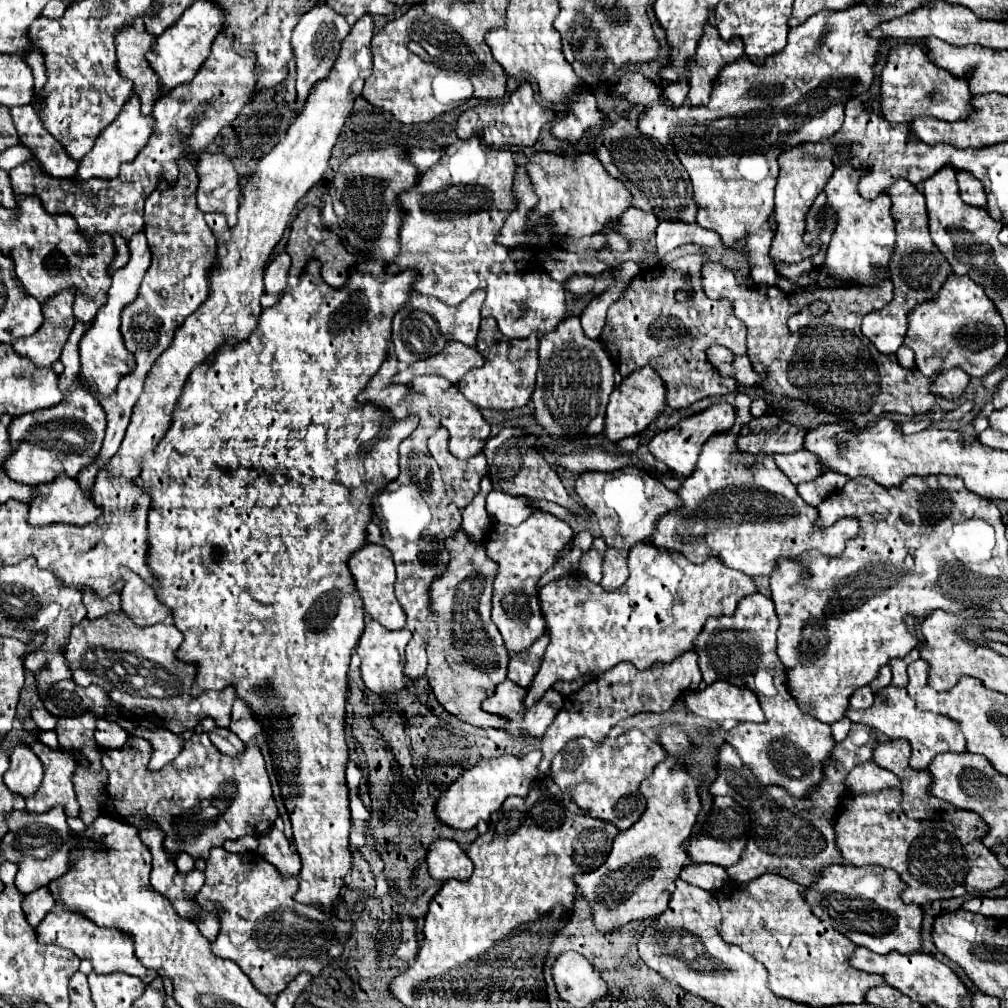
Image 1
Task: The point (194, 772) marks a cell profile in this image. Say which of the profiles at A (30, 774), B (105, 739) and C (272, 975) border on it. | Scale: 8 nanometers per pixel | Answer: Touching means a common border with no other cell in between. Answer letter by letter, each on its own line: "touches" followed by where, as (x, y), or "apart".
A: apart
B: touches (118, 747)
C: touches (211, 848)

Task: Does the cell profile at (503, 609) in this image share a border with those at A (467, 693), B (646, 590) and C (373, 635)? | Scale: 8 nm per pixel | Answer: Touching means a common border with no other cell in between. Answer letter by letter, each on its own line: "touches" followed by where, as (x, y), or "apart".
A: touches (492, 597)
B: touches (543, 616)
C: apart

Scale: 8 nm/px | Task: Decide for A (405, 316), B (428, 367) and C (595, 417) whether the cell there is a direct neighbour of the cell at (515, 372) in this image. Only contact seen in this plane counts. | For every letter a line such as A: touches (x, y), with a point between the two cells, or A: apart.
A: touches (478, 332)
B: touches (474, 367)
C: touches (536, 373)

